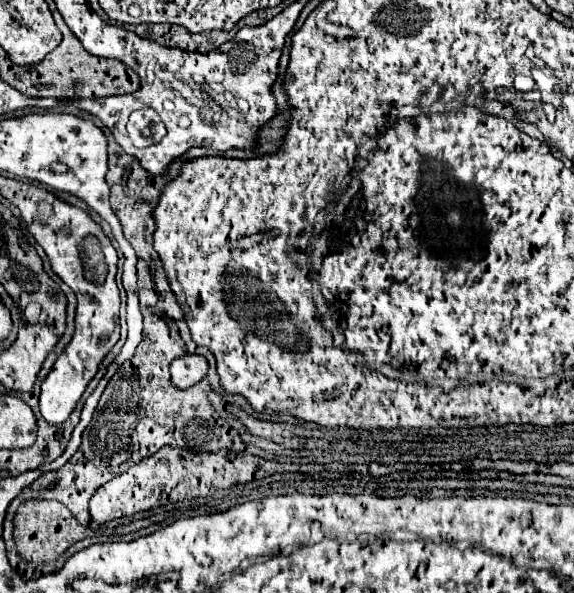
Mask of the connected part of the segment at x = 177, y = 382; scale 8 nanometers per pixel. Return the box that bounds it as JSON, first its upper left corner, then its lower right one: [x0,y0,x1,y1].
[171,355,209,389]

